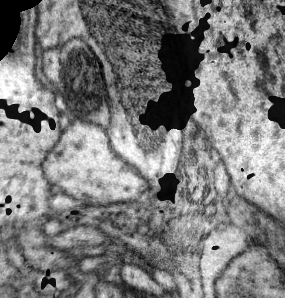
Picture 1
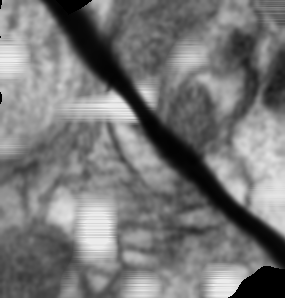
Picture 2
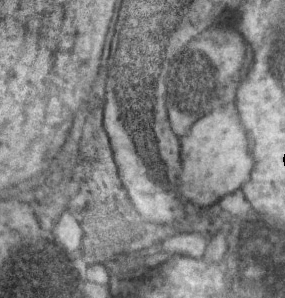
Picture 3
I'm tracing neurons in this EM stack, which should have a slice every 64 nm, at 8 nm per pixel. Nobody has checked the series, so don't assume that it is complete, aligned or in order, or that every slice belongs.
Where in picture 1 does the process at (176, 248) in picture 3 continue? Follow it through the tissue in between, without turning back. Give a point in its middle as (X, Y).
(71, 238)

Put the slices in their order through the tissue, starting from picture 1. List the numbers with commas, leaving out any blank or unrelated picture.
1, 2, 3

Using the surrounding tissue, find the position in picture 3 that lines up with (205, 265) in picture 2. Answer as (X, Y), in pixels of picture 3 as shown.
(196, 293)

